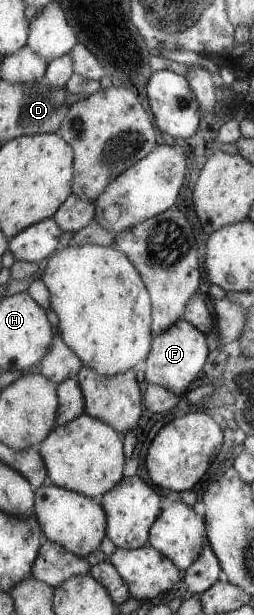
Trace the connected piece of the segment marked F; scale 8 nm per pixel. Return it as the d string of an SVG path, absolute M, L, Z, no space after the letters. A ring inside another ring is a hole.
M183 317L172 327L153 337L153 349L146 360L146 380L149 384L167 387L179 396L191 396L193 388L198 385L197 379L203 377L200 373L210 357L208 353L210 347L206 341L206 333Z

